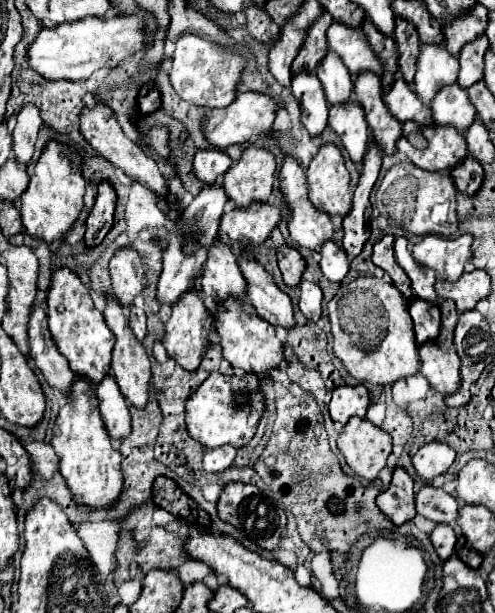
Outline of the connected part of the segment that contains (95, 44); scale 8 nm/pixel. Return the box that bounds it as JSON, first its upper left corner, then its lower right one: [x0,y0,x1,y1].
[26,16,146,80]

